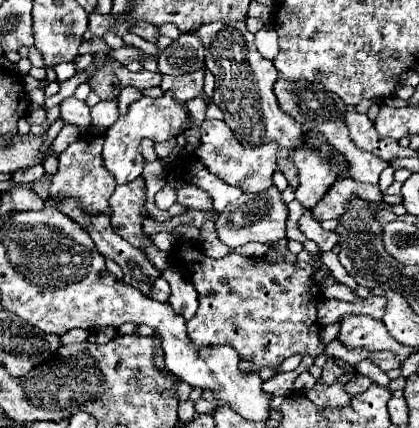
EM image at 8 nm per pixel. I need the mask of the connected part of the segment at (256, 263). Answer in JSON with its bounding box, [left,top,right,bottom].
[178,243,324,373]

